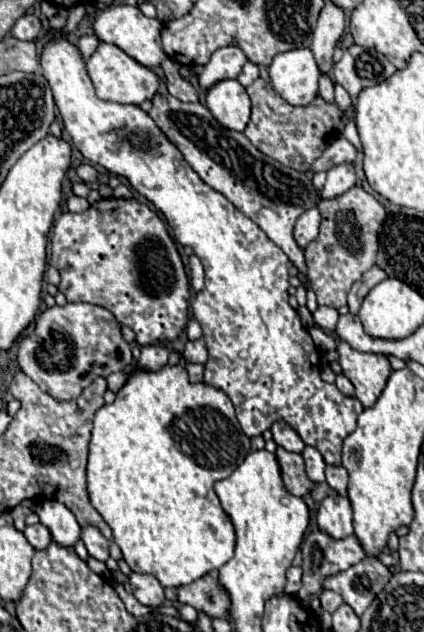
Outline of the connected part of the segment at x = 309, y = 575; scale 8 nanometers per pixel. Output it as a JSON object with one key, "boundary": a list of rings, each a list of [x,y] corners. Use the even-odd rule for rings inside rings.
{"boundary":[[[315,530],[311,532],[303,544],[301,544],[301,552],[303,552],[303,582],[301,582],[301,590],[297,592],[297,598],[299,602],[305,606],[305,608],[311,608],[309,604],[309,598],[313,594],[321,594],[323,592],[323,580],[337,574],[337,572],[343,572],[347,570],[349,566],[361,562],[363,558],[367,556],[361,542],[355,538],[355,536],[347,536],[347,538],[341,538],[341,540],[335,540],[331,538],[329,534],[321,532],[321,530]]]}

